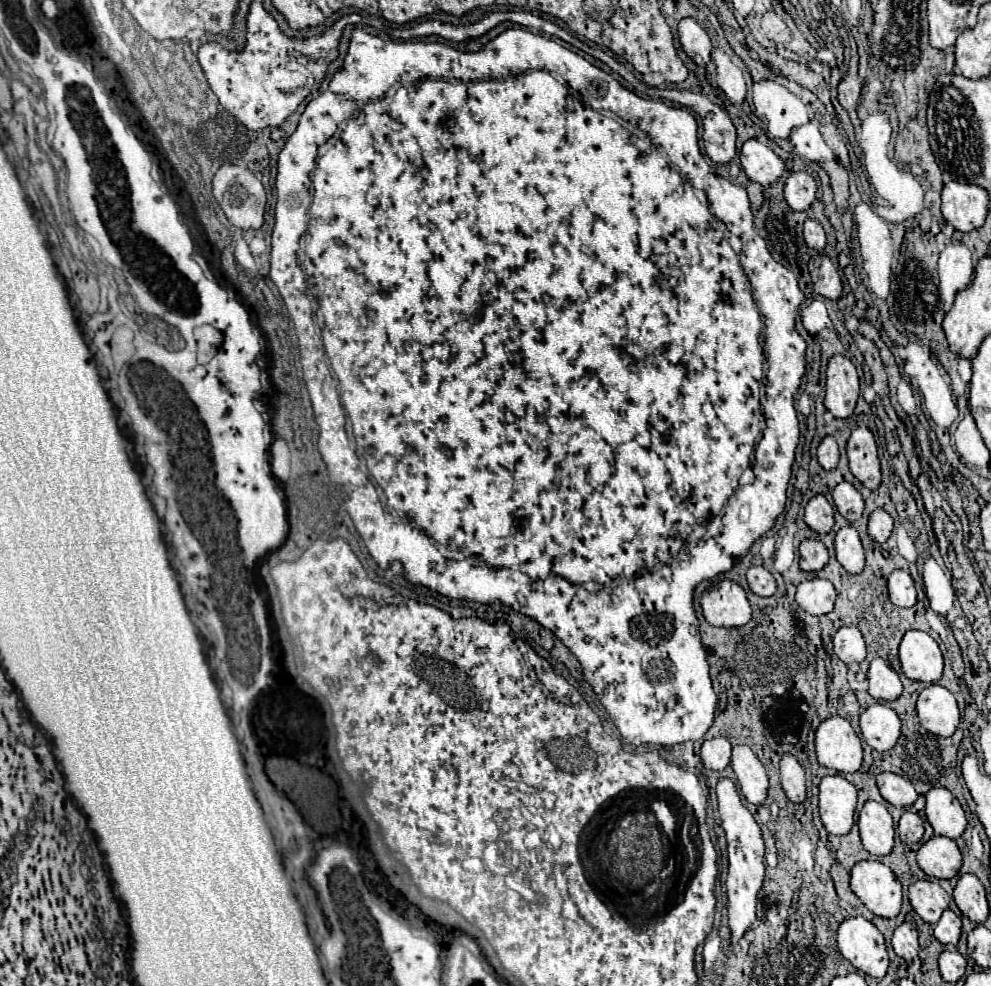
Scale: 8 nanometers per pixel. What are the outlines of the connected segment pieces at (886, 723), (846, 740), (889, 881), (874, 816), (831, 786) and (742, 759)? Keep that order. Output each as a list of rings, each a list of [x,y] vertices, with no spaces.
[[[871,705],[861,713],[861,733],[877,751],[889,751],[895,747],[899,735],[901,735],[901,721],[897,713],[887,705]]]
[[[839,715],[821,721],[821,725],[815,731],[815,749],[817,759],[823,767],[841,773],[855,773],[861,769],[861,739],[853,731],[851,723]]]
[[[861,861],[851,869],[851,889],[879,917],[895,919],[901,911],[901,883],[881,861]]]
[[[867,801],[859,813],[859,833],[863,847],[871,855],[887,855],[893,849],[895,825],[885,805]]]
[[[827,775],[819,783],[819,813],[825,829],[847,835],[855,823],[857,789],[841,775]]]
[[[747,745],[733,747],[731,767],[735,771],[735,777],[741,785],[741,791],[745,795],[747,803],[761,805],[767,799],[769,777],[767,777],[765,767],[757,759],[757,755]]]

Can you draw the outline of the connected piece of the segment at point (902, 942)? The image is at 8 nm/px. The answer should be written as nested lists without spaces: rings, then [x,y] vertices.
[[[905,921],[903,925],[899,925],[893,933],[893,949],[899,957],[903,957],[905,961],[911,964],[913,961],[919,961],[920,945],[917,941],[917,929],[913,923]]]

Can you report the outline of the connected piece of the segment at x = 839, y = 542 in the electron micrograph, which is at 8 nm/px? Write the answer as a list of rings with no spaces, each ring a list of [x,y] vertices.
[[[847,525],[847,527],[837,531],[835,551],[837,551],[837,561],[843,565],[845,571],[855,573],[855,575],[863,571],[863,567],[865,567],[865,549],[863,549],[859,533],[853,525]]]

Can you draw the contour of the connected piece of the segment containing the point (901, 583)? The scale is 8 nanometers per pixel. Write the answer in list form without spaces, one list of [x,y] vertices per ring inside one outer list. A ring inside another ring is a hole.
[[[893,571],[889,575],[889,599],[897,607],[913,607],[917,603],[917,591],[907,571]]]

